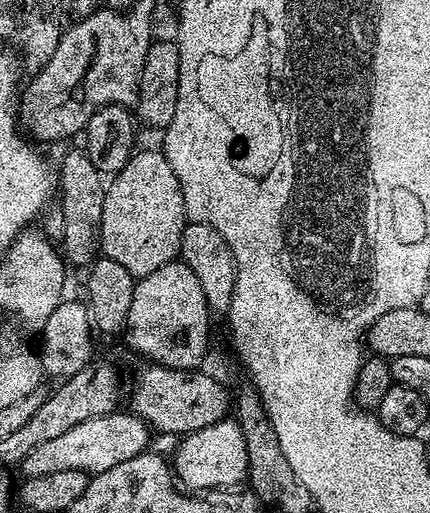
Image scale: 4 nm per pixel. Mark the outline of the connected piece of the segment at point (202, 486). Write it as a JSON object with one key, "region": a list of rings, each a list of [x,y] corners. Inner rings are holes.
{"region":[[[223,419],[205,429],[192,431],[179,443],[170,466],[175,482],[185,492],[212,493],[217,489],[236,489],[247,480],[247,447],[240,425],[235,420]]]}

